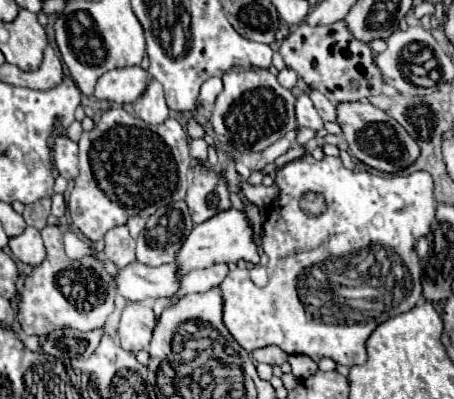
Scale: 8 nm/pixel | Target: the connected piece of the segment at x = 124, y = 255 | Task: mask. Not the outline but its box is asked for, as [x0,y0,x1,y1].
[105,227,135,269]

